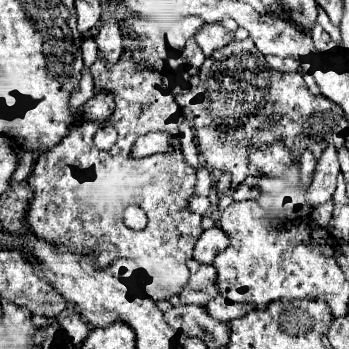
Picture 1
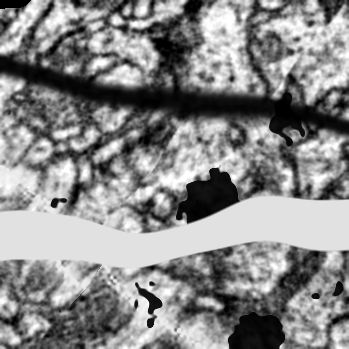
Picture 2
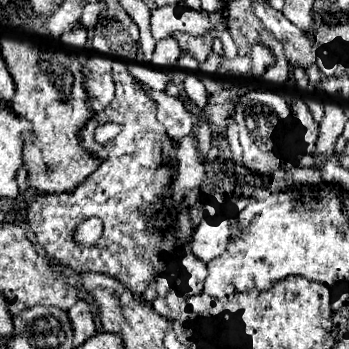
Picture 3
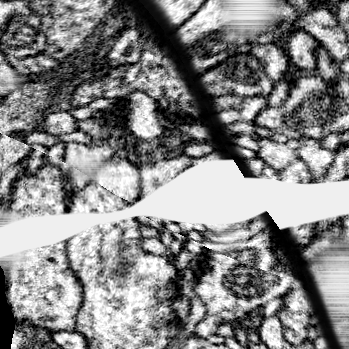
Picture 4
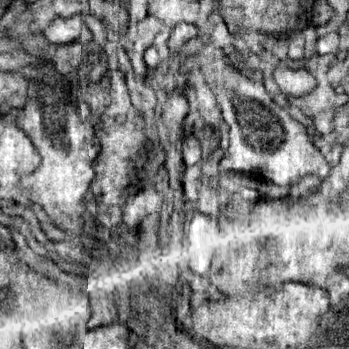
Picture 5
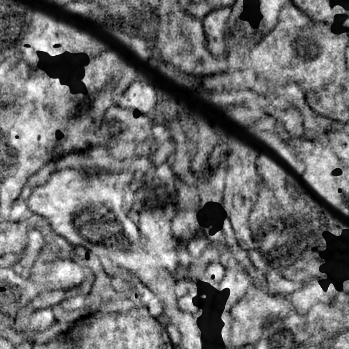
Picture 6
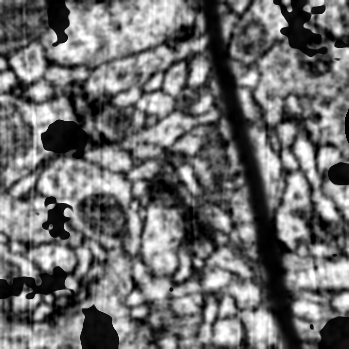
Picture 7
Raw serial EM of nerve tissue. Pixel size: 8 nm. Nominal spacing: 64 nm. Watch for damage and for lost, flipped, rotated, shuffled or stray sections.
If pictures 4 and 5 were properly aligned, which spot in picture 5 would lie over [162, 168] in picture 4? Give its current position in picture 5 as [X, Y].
[203, 187]

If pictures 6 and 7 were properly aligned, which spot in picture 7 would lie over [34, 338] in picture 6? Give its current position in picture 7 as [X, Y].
[20, 315]

